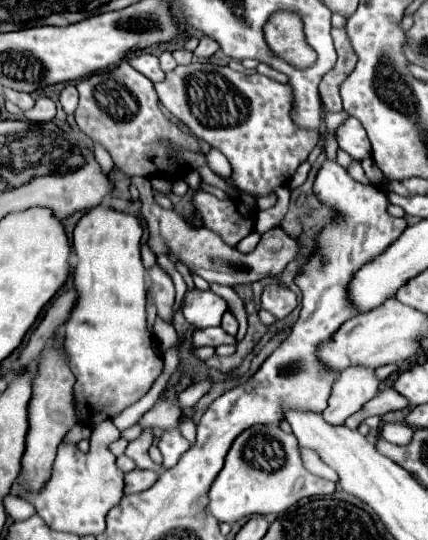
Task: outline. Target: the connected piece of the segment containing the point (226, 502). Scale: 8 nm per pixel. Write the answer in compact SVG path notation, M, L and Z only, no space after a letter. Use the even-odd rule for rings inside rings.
M253 425L233 441L225 467L209 489L209 511L219 521L233 523L249 515L281 513L303 497L331 495L333 491L335 483L317 477L303 467L293 433L281 431L277 425Z

